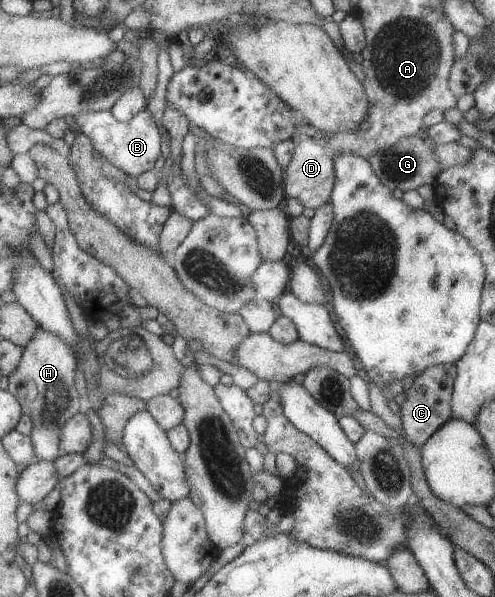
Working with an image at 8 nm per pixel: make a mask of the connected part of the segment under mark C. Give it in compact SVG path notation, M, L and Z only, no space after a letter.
M440 364L425 367L414 377L404 393L400 404L400 422L413 446L423 444L447 419L451 417L452 384L456 375L454 364Z

